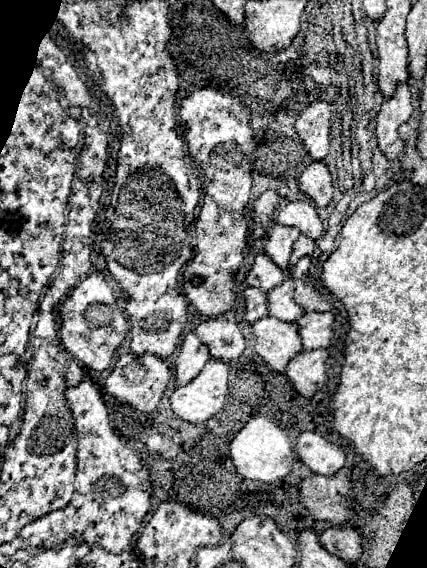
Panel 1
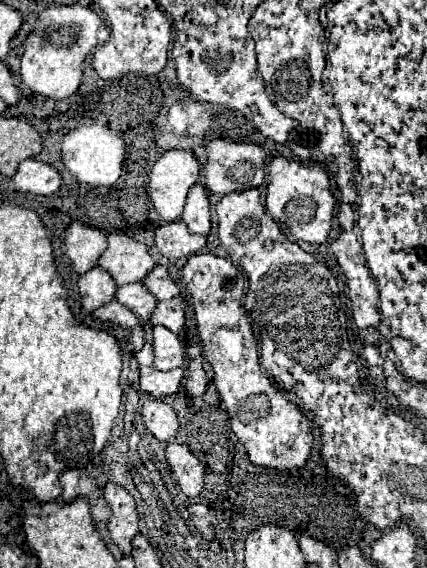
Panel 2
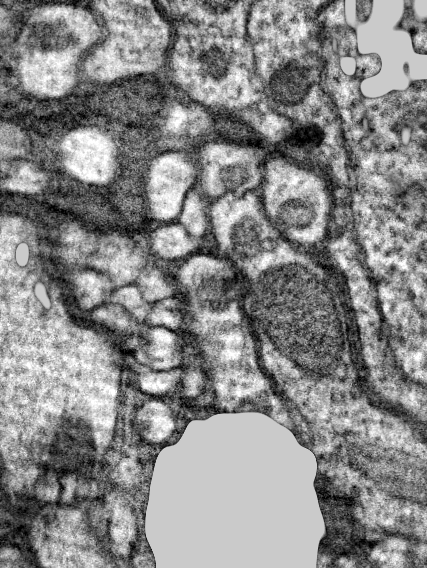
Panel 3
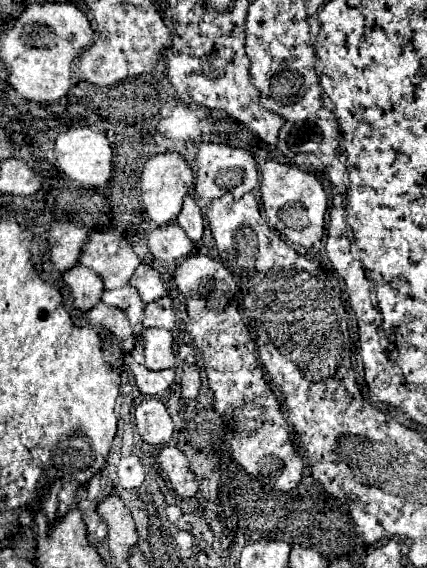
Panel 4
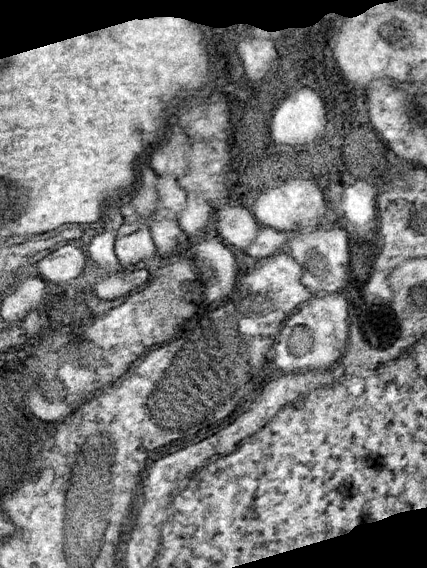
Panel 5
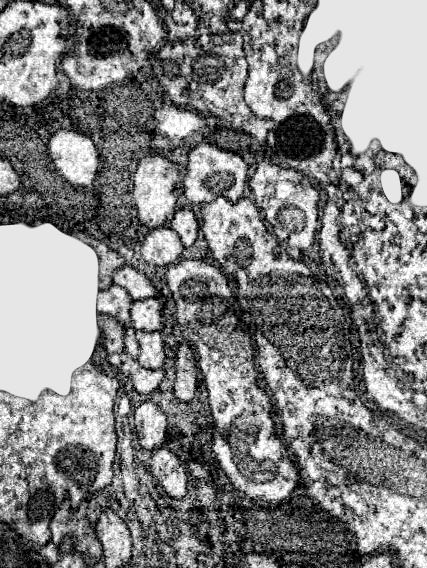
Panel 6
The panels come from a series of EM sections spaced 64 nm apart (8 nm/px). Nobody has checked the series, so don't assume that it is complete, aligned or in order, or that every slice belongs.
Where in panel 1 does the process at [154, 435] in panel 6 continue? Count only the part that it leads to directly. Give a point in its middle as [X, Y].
[316, 181]

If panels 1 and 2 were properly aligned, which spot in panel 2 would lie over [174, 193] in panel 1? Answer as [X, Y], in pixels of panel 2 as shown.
[289, 349]

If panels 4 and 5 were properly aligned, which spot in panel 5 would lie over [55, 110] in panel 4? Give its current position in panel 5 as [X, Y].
[335, 83]

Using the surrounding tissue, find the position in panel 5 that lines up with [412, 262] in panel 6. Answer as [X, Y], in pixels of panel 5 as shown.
[291, 468]

